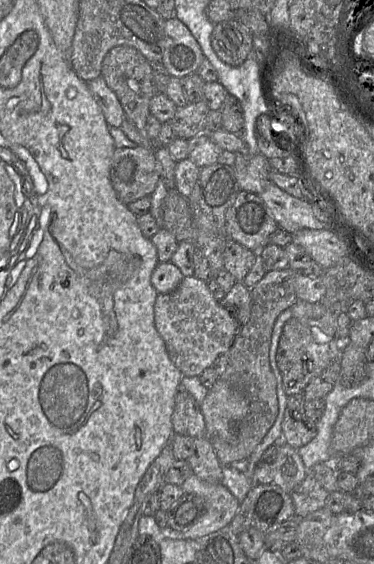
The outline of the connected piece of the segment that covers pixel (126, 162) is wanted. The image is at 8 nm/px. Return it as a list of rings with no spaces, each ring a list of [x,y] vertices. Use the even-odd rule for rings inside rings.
[[[150,146],[115,148],[110,180],[123,204],[150,197],[161,178],[160,165]]]

